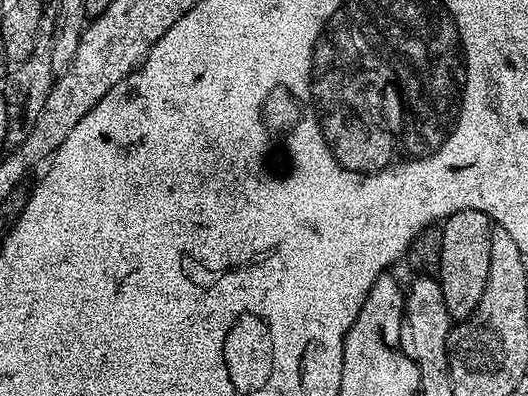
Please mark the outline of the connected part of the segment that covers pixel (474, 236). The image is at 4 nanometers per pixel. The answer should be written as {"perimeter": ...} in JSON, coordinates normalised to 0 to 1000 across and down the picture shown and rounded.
{"perimeter":[[[881,530],[843,553],[833,573],[839,591],[839,634],[833,636],[826,699],[837,715],[841,768],[848,768],[854,806],[873,808],[888,801],[907,768],[917,717],[922,715],[932,563],[917,535]]]}

